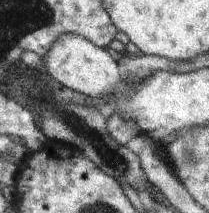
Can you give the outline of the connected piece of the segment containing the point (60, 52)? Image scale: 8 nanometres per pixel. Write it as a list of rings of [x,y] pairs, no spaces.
[[[68,32],[57,37],[50,52],[43,57],[43,68],[61,86],[66,86],[84,95],[97,98],[111,96],[120,85],[119,68],[116,55],[107,48],[97,46],[80,34]]]

